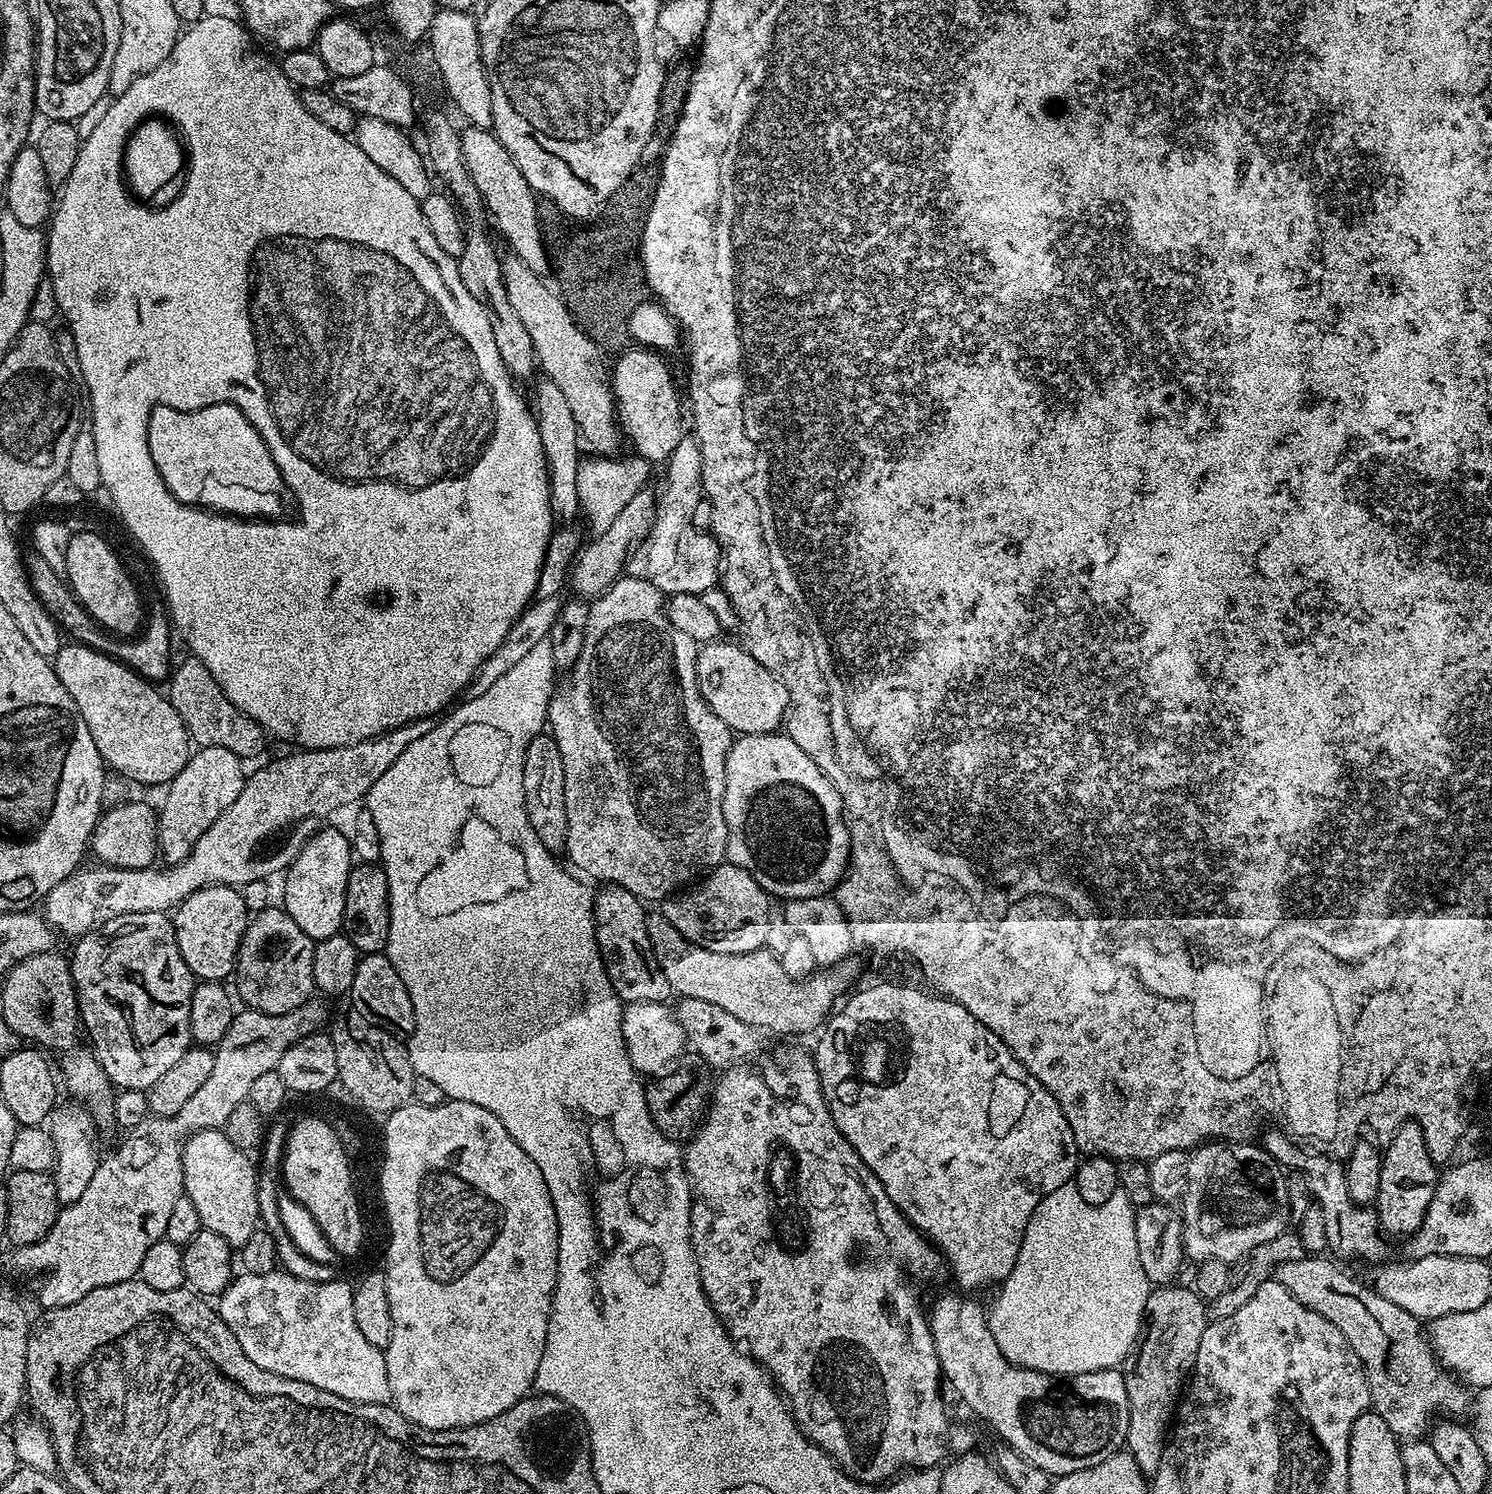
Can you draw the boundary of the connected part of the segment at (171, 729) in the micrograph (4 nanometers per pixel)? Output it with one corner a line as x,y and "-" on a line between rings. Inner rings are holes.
79,642
65,643
56,651
54,667
62,686
66,686
66,694
74,698
74,706
82,714
86,722
86,730
90,730
90,738
94,738
94,746
98,746
98,754
105,765
112,768
128,780
136,784
160,784
166,786
186,766
190,755
188,731
178,718
178,710
169,702
167,695
160,692
155,683
149,682
126,664
112,659
107,652

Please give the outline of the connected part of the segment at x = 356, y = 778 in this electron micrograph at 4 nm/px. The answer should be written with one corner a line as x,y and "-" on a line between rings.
421,718
350,746
311,747
293,751
293,756
272,760
245,779
242,794
234,798
234,806
227,808
214,826
202,834
186,859
164,868
81,866
62,878
62,882
44,897
42,915
61,937
79,938
122,914
171,913
183,900
190,898
190,894
209,884
239,886
251,880
268,880
275,872
283,873
285,861
252,860
256,847
267,836
303,820
324,820
331,812
355,800
363,801
370,786
394,766
402,750
406,750
410,742
418,742
418,738
433,727
431,719

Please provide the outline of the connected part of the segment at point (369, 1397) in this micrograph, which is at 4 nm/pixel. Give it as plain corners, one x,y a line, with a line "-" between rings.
285,1270
270,1274
240,1274
225,1292
220,1293
218,1311
222,1322
230,1326
234,1338
238,1338
238,1346
246,1350
246,1358
250,1358
254,1366
291,1380
306,1382
310,1386
318,1386
353,1404
388,1404
392,1399
392,1391
390,1378
386,1378
383,1351
370,1346
370,1342
362,1338
358,1322
354,1322
353,1285
343,1284
342,1280
337,1278
319,1284
294,1277

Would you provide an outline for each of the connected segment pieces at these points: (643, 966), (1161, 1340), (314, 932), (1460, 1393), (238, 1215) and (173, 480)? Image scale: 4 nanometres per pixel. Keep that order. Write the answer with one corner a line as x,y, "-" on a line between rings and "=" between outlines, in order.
607,885
604,892
595,895
596,940
599,942
604,965
610,978
611,988
622,1002
654,1002
662,1004
673,995
673,990
654,958
650,938
646,934
646,922
649,913
644,912
645,905
630,890
616,885
=
1161,1285
1149,1291
1146,1327
1137,1351
1138,1358
1132,1374
1130,1372
1126,1378
1127,1398
1131,1404
1126,1451
1145,1474
1158,1470
1166,1433
1173,1423
1187,1378
1195,1369
1198,1347
1208,1325
1208,1308
1202,1297
1191,1287
1176,1285
=
336,828
316,832
304,844
304,849
287,865
282,907
290,918
313,940
325,940
337,935
344,927
346,882
354,863
352,841
=
1305,1254
1298,1262
1279,1264
1274,1280
1299,1304
1314,1310
1314,1314
1322,1314
1322,1318
1342,1330
1342,1338
1350,1342
1364,1367
1372,1399
1371,1411
1377,1412
1382,1422
1404,1442
1423,1437
1437,1419
1436,1411
1449,1412
1452,1418
1460,1418
1467,1408
1468,1412
1474,1404
1473,1393
1467,1384
1441,1365
1422,1321
1414,1314
1406,1314
1402,1306
1394,1306
1394,1302
1382,1298
1375,1287
1368,1285
1367,1288
1362,1281
1343,1272
1335,1259
1326,1257
=
211,1128
187,1137
180,1157
184,1171
184,1195
194,1202
201,1225
214,1234
222,1234
233,1249
240,1249
246,1238
258,1231
261,1223
256,1193
258,1171
248,1161
249,1153
231,1144
223,1131
=
159,404
150,414
148,449
162,482
166,482
170,494
174,494
174,498
178,498
183,504
237,518
283,517
280,515
284,512
284,496
289,495
288,486
266,442
236,404
215,404
189,412

